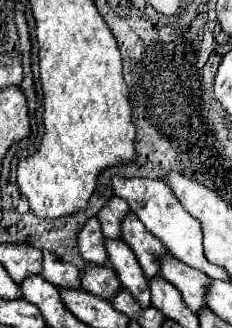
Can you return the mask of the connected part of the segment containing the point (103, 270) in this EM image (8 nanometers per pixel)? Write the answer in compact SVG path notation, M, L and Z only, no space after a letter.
M87 265L83 275L81 275L81 289L101 297L101 299L111 299L117 289L121 287L115 271L107 265Z

